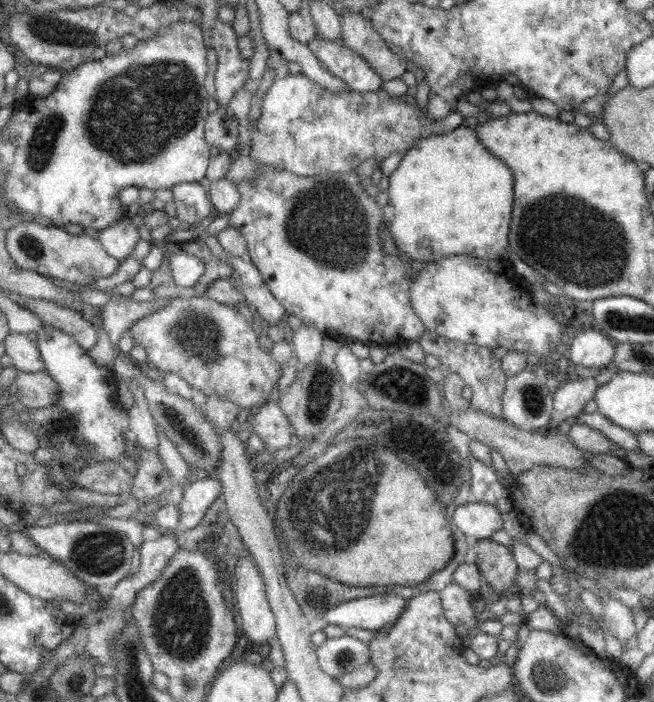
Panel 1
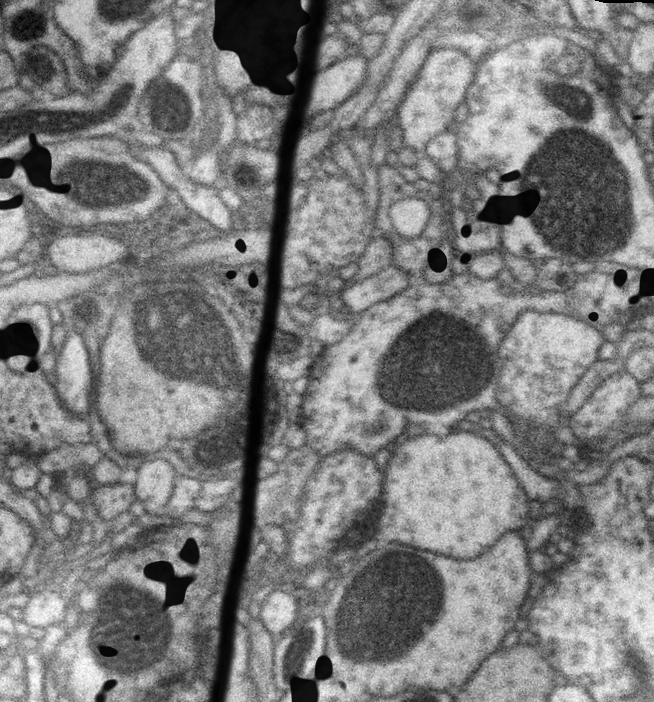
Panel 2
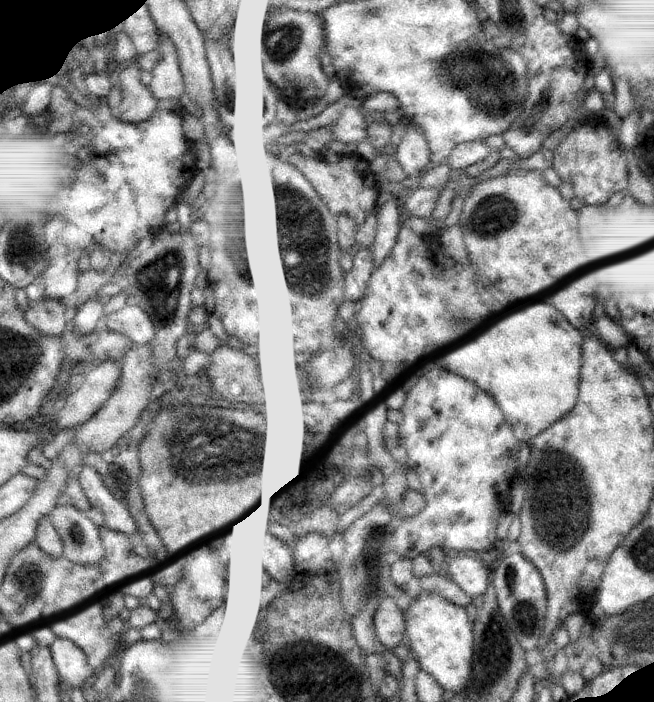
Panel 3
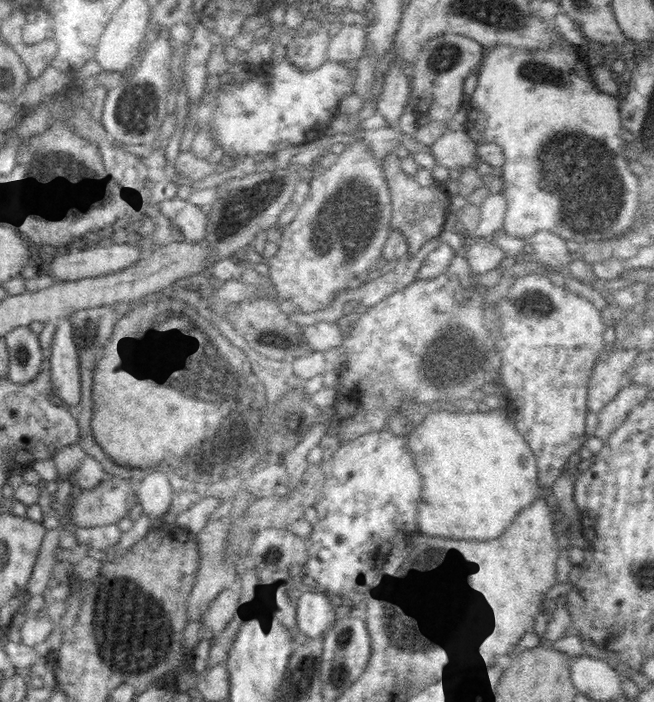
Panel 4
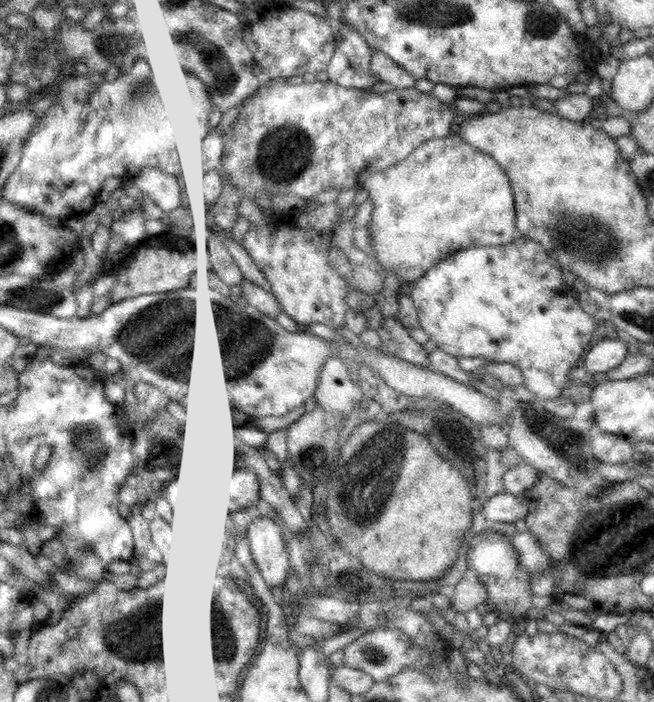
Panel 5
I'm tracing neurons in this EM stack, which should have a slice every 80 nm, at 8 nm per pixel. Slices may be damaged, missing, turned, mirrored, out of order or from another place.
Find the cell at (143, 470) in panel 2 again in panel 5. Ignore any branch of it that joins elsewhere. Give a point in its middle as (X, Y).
(504, 508)

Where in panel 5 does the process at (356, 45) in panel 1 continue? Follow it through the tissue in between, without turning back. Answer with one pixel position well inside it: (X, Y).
(383, 69)

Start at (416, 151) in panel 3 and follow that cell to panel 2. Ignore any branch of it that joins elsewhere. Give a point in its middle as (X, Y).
(467, 242)

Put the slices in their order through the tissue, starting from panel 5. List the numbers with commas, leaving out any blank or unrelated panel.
5, 3, 4, 1, 2

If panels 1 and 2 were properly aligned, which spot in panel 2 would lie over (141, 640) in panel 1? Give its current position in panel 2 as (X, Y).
(73, 134)

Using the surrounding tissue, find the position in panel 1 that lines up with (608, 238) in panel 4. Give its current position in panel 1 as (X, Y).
(201, 76)

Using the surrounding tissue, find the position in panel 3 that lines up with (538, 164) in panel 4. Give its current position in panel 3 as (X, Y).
(430, 91)

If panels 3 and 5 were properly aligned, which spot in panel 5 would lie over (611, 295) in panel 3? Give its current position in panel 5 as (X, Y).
(444, 85)

